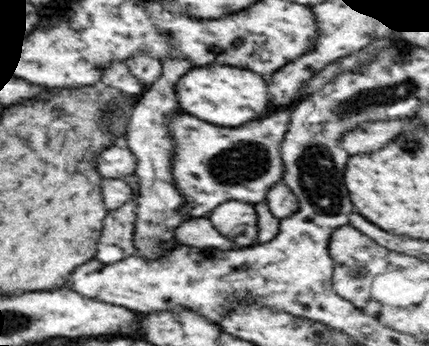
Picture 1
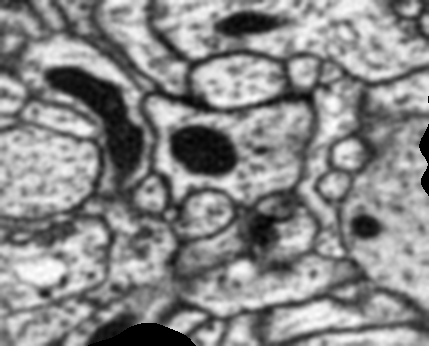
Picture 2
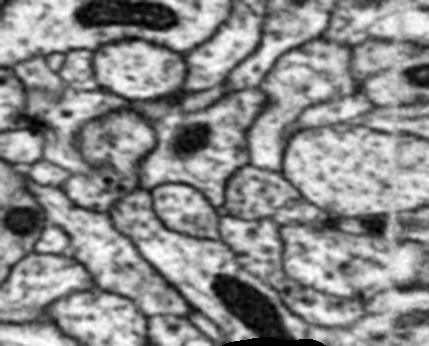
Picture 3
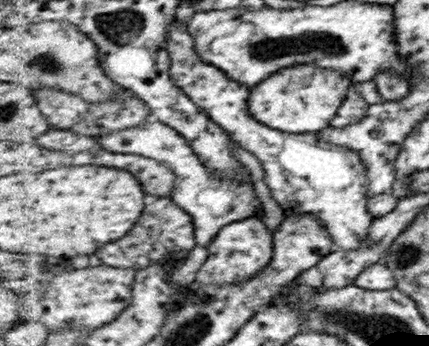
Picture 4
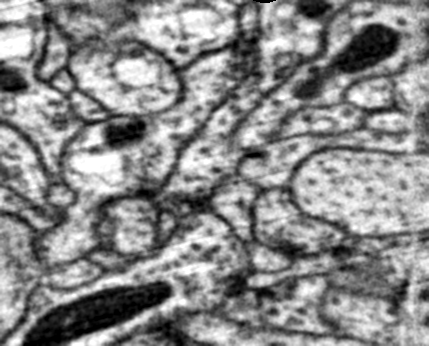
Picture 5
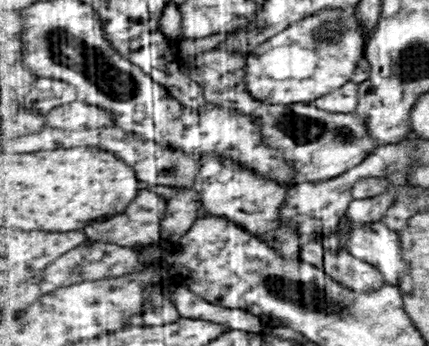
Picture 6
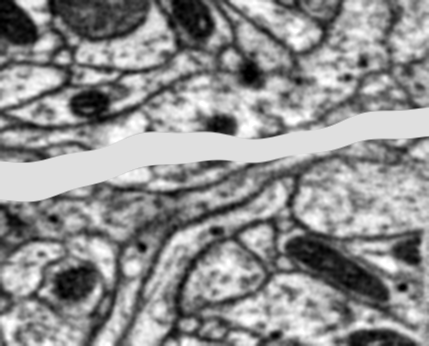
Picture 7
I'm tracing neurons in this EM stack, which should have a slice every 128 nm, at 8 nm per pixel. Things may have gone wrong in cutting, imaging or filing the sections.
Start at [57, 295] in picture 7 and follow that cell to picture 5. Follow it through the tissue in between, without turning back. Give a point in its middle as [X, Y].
[78, 273]

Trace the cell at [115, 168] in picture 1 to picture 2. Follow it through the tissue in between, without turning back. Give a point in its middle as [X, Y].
[350, 155]

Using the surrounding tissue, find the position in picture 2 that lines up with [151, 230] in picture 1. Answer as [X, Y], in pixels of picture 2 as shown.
[290, 221]

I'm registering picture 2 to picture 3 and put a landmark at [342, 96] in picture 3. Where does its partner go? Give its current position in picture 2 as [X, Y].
[47, 101]

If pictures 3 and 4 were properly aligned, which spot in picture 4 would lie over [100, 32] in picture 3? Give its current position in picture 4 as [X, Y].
[320, 67]

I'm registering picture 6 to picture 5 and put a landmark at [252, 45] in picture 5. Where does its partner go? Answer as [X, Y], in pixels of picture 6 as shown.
[167, 40]

